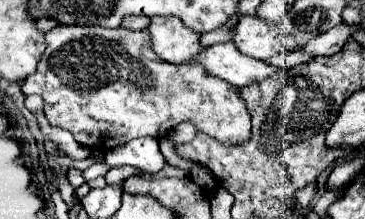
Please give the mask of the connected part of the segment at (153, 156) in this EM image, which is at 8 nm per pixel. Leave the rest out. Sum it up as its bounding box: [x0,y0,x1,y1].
[83,138,165,179]

